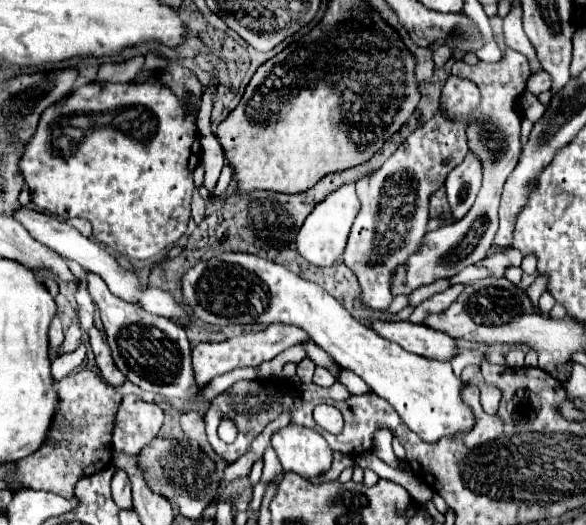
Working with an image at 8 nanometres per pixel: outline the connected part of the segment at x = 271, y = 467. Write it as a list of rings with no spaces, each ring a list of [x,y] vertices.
[[[268,447],[266,453],[264,453],[264,475],[262,475],[262,479],[260,479],[262,489],[264,489],[264,485],[266,485],[268,481],[272,481],[272,479],[274,479],[276,475],[280,475],[280,473],[282,473],[282,465],[278,463],[278,457],[276,457],[274,449]]]

